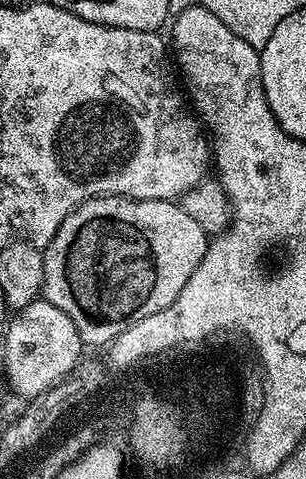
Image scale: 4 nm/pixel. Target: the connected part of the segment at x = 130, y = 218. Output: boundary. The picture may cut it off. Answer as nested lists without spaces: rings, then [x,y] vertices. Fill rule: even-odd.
[[[93,197],[73,209],[55,231],[55,239],[45,249],[43,259],[44,300],[50,301],[75,323],[86,346],[112,342],[127,327],[146,321],[151,315],[169,310],[179,299],[179,291],[187,287],[187,279],[199,267],[210,238],[183,211],[176,200],[133,201],[130,197]]]

